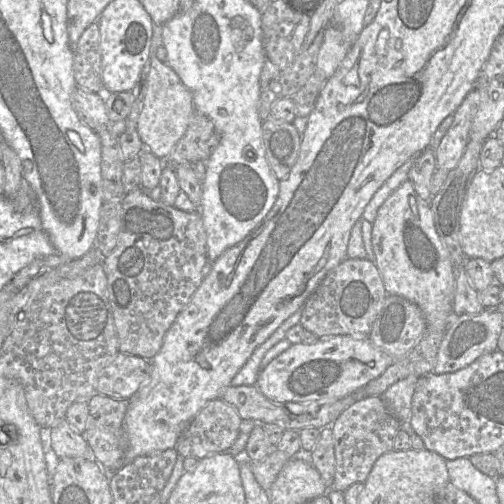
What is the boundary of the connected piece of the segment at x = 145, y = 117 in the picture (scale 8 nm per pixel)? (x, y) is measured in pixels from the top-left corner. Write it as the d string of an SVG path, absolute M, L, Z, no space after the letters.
M153 25L147 91L137 123L137 132L143 142L143 151L150 150L158 158L166 158L184 136L195 108L191 92L175 71L167 63L156 58L155 51L159 46L163 46L162 25Z

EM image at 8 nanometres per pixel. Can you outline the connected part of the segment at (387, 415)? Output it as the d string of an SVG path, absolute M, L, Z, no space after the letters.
M382 396L361 397L346 408L331 425L334 439L335 475L332 488L344 492L352 484L364 483L376 460L393 449L400 421L390 412Z

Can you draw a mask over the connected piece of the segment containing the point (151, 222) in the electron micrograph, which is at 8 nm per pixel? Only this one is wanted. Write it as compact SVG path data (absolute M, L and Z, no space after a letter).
M141 187L124 194L121 203L122 220L117 244L111 254L102 260L107 277L108 300L119 352L151 361L161 349L166 332L203 280L202 269L209 261L207 236L199 212L184 212L162 201L154 201Z

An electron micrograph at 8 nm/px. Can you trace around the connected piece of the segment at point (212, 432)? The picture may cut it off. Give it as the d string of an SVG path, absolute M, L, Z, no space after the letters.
M221 398L213 399L203 407L189 423L176 444L176 451L182 457L202 459L210 455L227 452L236 441L242 418L236 408Z

